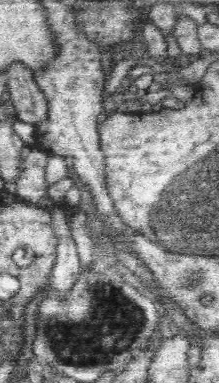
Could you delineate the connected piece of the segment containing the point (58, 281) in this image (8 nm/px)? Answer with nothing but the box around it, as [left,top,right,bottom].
[49,214,82,299]

